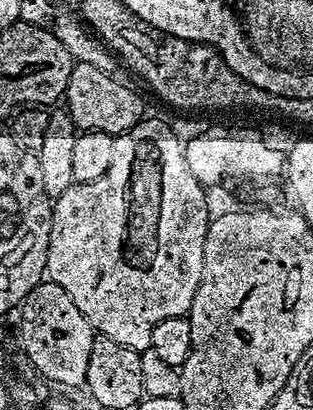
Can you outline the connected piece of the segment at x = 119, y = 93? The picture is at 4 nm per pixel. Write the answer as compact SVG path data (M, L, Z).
M74 61L71 76L59 99L59 116L69 123L76 135L87 132L103 132L114 136L125 134L143 117L141 98L137 93L134 88L123 88L94 65Z

